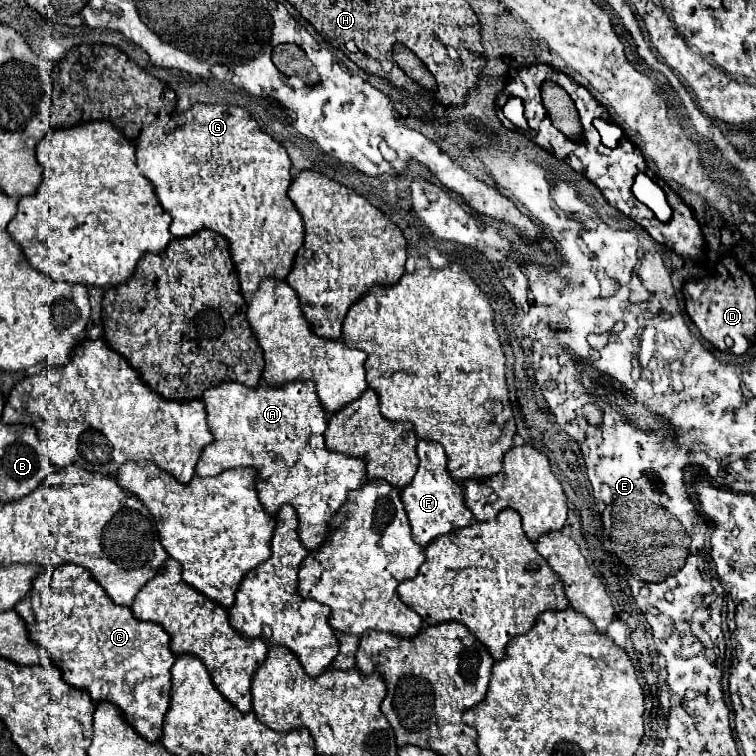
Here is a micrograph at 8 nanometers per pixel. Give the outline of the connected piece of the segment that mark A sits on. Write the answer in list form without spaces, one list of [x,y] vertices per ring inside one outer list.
[[[293,380],[293,382],[287,382],[283,386],[269,386],[265,382],[261,382],[257,388],[247,388],[243,384],[235,384],[235,382],[221,382],[219,386],[213,386],[209,390],[205,390],[203,394],[203,402],[205,402],[205,408],[207,408],[207,422],[209,422],[209,428],[213,432],[213,442],[209,446],[203,448],[201,452],[201,458],[197,462],[197,474],[199,476],[217,476],[229,468],[239,468],[239,466],[253,466],[259,476],[257,476],[257,492],[259,492],[259,500],[261,504],[269,510],[271,516],[275,516],[279,512],[279,508],[283,504],[291,504],[295,510],[297,510],[297,518],[299,518],[299,528],[297,528],[297,534],[303,542],[303,546],[307,550],[315,550],[323,544],[325,536],[327,536],[327,522],[339,512],[339,508],[343,506],[343,502],[347,500],[347,494],[351,490],[357,490],[361,488],[363,480],[365,480],[365,462],[361,458],[355,458],[355,456],[345,456],[345,454],[339,454],[339,452],[331,452],[325,448],[325,438],[323,438],[323,432],[327,428],[327,412],[323,410],[319,398],[317,398],[317,392],[315,392],[315,382],[313,380]]]

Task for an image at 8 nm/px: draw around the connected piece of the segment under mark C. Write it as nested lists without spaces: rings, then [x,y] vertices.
[[[61,564],[43,572],[35,578],[33,588],[27,598],[19,600],[15,612],[27,622],[27,630],[33,642],[45,646],[51,654],[55,666],[63,670],[65,682],[71,686],[79,686],[91,694],[95,702],[109,700],[123,708],[125,720],[149,742],[157,742],[161,738],[163,716],[171,702],[171,666],[173,652],[169,646],[169,634],[161,624],[141,622],[133,618],[127,606],[115,604],[107,592],[93,580],[91,572],[77,564]]]

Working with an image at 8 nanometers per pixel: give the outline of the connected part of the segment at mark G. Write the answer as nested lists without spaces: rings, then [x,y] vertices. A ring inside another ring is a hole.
[[[193,104],[189,110],[177,114],[169,114],[169,116],[157,116],[153,122],[147,120],[141,128],[141,134],[137,136],[137,148],[135,148],[135,156],[137,156],[137,166],[139,170],[143,172],[145,178],[149,178],[155,186],[155,194],[161,202],[161,206],[171,214],[173,222],[171,222],[171,234],[177,236],[177,238],[183,238],[183,236],[191,236],[195,234],[197,230],[213,230],[213,232],[219,232],[223,234],[227,240],[229,240],[229,246],[231,246],[231,256],[233,256],[233,262],[235,262],[235,270],[237,270],[237,276],[239,276],[239,282],[241,282],[241,290],[243,294],[253,294],[259,286],[259,282],[263,278],[287,278],[291,266],[293,266],[293,258],[297,254],[297,250],[303,246],[303,220],[301,220],[301,214],[297,212],[295,204],[287,198],[287,188],[291,184],[291,160],[289,160],[289,154],[287,150],[275,140],[271,138],[269,134],[265,134],[259,124],[243,110],[243,108],[233,108],[233,106],[217,106],[217,104]]]

